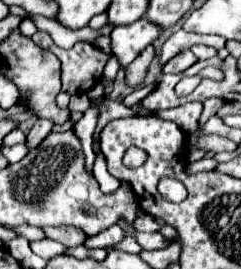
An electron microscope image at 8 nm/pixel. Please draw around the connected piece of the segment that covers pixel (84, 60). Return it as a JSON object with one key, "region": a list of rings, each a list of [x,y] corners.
{"region":[[[36,32],[32,40],[40,46],[50,50],[62,62],[62,92],[68,96],[82,94],[96,86],[102,80],[102,72],[110,54],[102,52],[90,42],[76,42],[70,50],[60,50],[50,38],[48,32]]]}

